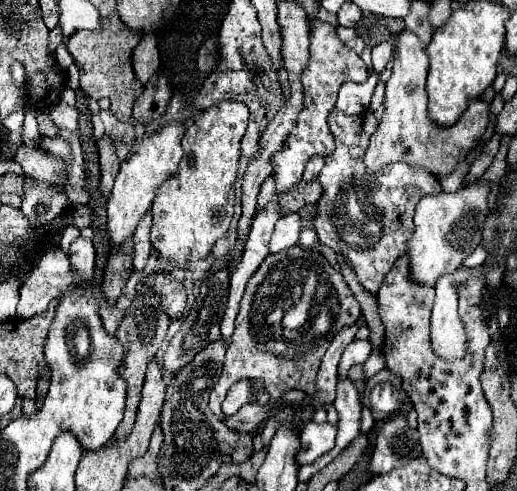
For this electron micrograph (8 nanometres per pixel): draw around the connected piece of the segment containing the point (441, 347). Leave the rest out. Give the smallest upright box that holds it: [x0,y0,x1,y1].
[430,266,482,361]

